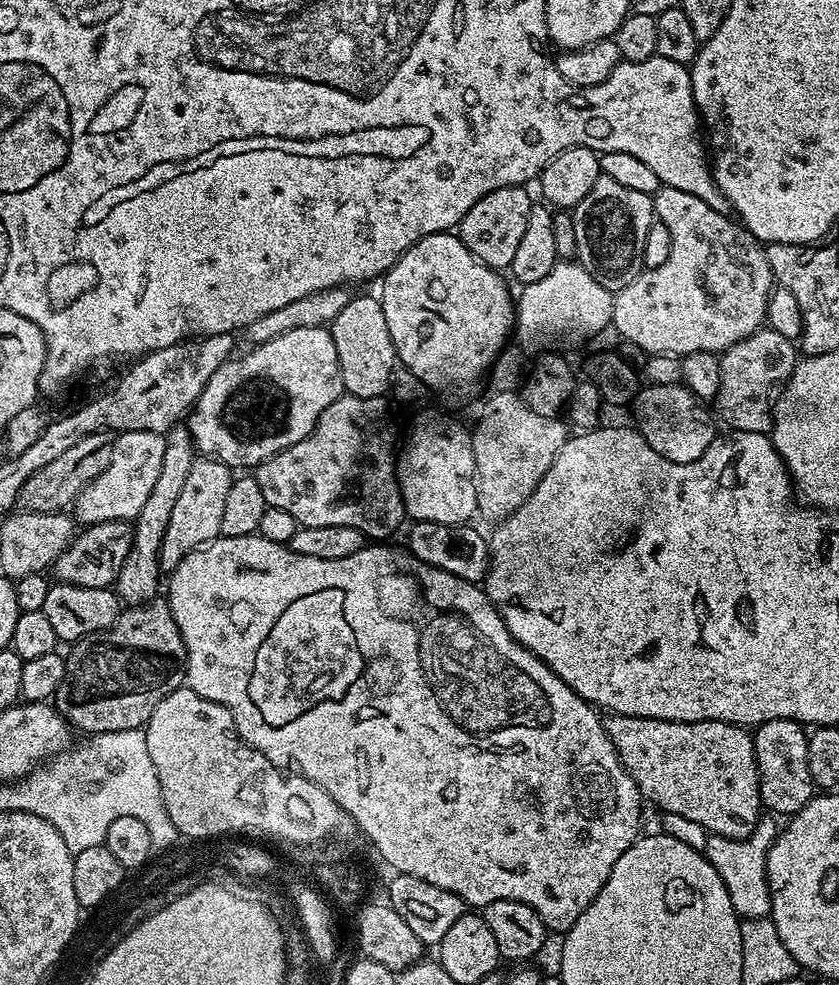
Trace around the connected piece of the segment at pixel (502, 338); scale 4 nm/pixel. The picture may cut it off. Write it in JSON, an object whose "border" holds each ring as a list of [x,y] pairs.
{"border":[[[451,231],[430,234],[426,238],[422,238],[417,244],[410,246],[410,250],[406,250],[406,254],[402,254],[402,258],[398,258],[398,262],[389,272],[384,273],[382,277],[384,285],[381,286],[380,292],[378,291],[378,299],[382,306],[382,314],[386,314],[386,327],[390,330],[390,342],[394,342],[397,361],[403,367],[408,368],[410,374],[417,376],[433,393],[453,392],[454,395],[460,396],[463,392],[470,391],[480,379],[482,381],[485,379],[486,373],[509,343],[514,332],[516,309],[514,296],[508,293],[508,288],[500,276],[503,275],[497,269],[486,266],[478,257],[470,254],[470,250],[460,241],[459,235],[453,234]]]}

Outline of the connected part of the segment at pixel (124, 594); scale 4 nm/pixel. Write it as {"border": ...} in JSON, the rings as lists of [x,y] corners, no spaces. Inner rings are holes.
{"border":[[[187,423],[175,424],[164,436],[166,454],[162,454],[162,474],[154,481],[154,490],[150,490],[150,498],[142,510],[136,515],[132,530],[132,545],[130,554],[126,554],[126,562],[118,574],[114,591],[125,605],[135,606],[146,604],[149,600],[157,599],[162,588],[162,569],[160,567],[160,547],[162,538],[166,534],[166,526],[170,526],[170,514],[182,495],[182,486],[190,475],[190,466],[198,458],[196,445],[192,443],[192,436],[188,433]]]}

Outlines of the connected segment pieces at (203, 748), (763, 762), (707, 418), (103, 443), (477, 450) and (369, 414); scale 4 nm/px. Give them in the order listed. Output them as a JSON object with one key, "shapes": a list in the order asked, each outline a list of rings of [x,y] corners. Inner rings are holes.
{"shapes":[[[[181,686],[166,694],[166,698],[154,706],[154,714],[150,714],[144,733],[146,747],[150,749],[150,762],[154,762],[154,770],[162,786],[164,808],[181,837],[193,836],[196,840],[204,840],[207,836],[237,832],[236,836],[240,838],[255,838],[260,842],[277,840],[280,844],[301,846],[327,841],[331,837],[328,835],[342,820],[340,808],[334,798],[322,790],[322,786],[304,776],[285,774],[274,767],[262,753],[251,748],[239,736],[234,718],[226,706],[210,702],[210,698],[202,698],[202,694],[193,688]]],[[[771,720],[755,729],[752,741],[756,755],[756,773],[760,775],[761,805],[777,817],[795,816],[798,810],[812,801],[814,795],[810,762],[806,758],[808,732],[805,725],[797,720]]],[[[683,383],[674,386],[648,384],[641,387],[630,405],[632,416],[636,419],[634,427],[640,436],[646,438],[648,445],[658,450],[662,458],[679,464],[702,458],[718,435],[718,429],[712,425],[713,413],[704,408],[707,407]]],[[[95,432],[82,442],[74,442],[66,454],[62,454],[50,466],[38,470],[26,486],[22,486],[19,507],[25,512],[64,512],[71,509],[79,501],[80,492],[102,470],[106,470],[112,464],[112,442],[114,436],[111,432]]],[[[493,392],[488,398],[484,413],[470,428],[476,467],[476,510],[481,517],[499,522],[514,514],[534,494],[558,450],[568,441],[570,428],[563,419],[534,414],[523,395],[515,392]]],[[[347,394],[342,395],[330,406],[326,406],[326,410],[322,410],[314,430],[306,438],[302,438],[302,442],[294,442],[294,446],[274,454],[274,458],[270,458],[258,465],[254,470],[254,475],[259,488],[262,489],[262,498],[266,498],[268,507],[287,510],[301,526],[306,528],[310,526],[354,526],[354,530],[358,530],[366,538],[371,538],[376,542],[387,541],[387,536],[391,532],[398,531],[400,523],[406,520],[406,513],[398,479],[398,456],[395,451],[392,453],[392,428],[388,425],[388,404],[386,401],[387,399],[384,396],[358,398]]]]}

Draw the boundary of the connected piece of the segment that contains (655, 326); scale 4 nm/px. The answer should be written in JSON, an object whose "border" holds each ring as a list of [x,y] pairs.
{"border":[[[662,186],[652,196],[652,211],[655,219],[661,220],[666,230],[670,230],[670,258],[666,258],[662,266],[645,268],[630,286],[615,293],[611,324],[620,331],[621,341],[638,346],[653,356],[668,352],[683,358],[699,352],[722,354],[730,346],[742,342],[742,338],[765,327],[766,306],[774,277],[765,245],[756,235],[731,215],[714,210],[714,206],[706,206],[702,198],[686,194],[686,190]]]}

